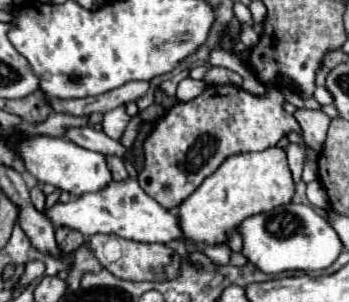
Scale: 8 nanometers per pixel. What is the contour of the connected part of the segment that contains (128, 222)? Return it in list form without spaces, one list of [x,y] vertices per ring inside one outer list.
[[[127,177],[125,181],[111,181],[101,191],[85,193],[67,203],[57,201],[53,207],[45,207],[43,213],[53,223],[53,227],[69,227],[85,237],[95,233],[113,233],[123,239],[145,243],[167,243],[171,239],[183,239],[177,215],[165,211],[157,201],[153,201],[133,177]]]

